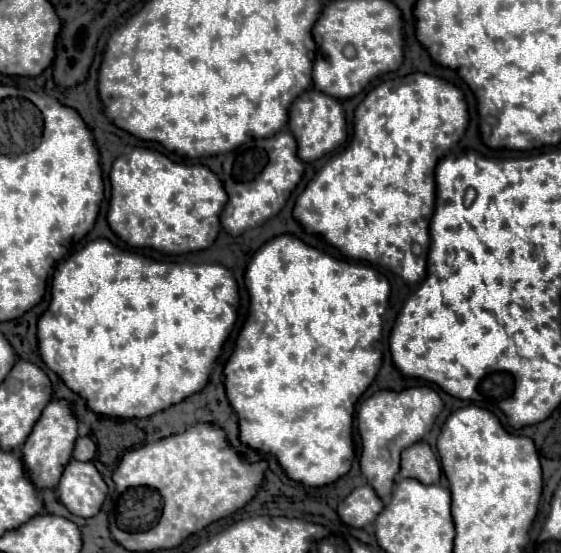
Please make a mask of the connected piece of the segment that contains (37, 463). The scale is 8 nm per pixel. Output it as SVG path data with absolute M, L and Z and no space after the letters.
M51 400L45 406L39 422L35 424L33 432L29 434L27 442L21 448L25 468L29 470L31 480L33 480L33 484L37 488L41 488L41 490L43 488L53 488L59 482L65 464L71 460L77 430L79 430L79 422L77 422L77 418L75 418L75 414L71 410L71 402L67 402L67 400Z

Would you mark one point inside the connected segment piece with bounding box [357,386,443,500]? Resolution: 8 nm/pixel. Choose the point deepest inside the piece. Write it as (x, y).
(388, 422)

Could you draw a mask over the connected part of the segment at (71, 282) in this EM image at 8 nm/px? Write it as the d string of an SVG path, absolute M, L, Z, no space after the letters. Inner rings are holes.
M93 240L83 250L73 252L69 258L57 264L53 272L53 288L51 288L51 304L47 312L39 318L37 338L39 352L45 364L59 374L59 378L79 396L87 398L87 404L93 412L113 416L113 418L147 418L155 412L161 412L187 396L205 388L209 374L223 352L223 344L229 338L235 322L237 322L237 306L239 306L239 286L229 268L221 264L181 264L181 262L161 262L149 256L141 256L127 248L121 248L109 240Z

